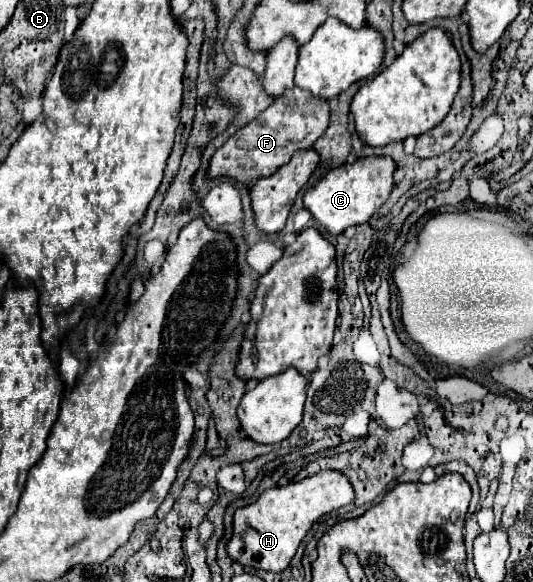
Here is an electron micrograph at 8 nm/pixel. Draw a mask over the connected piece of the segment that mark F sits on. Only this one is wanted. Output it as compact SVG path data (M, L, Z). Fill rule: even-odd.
M297 86L291 90L285 90L285 94L275 98L275 102L263 114L259 114L253 122L249 122L235 136L231 136L213 154L209 172L211 176L225 174L245 186L253 186L257 178L271 176L279 166L287 164L293 152L311 148L315 140L321 134L325 134L329 126L329 118L331 118L331 108L325 98L315 98L313 94Z

